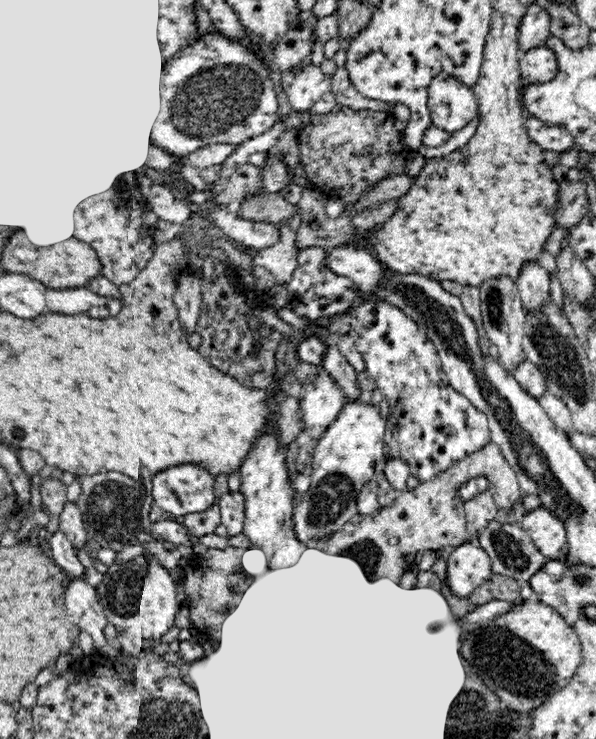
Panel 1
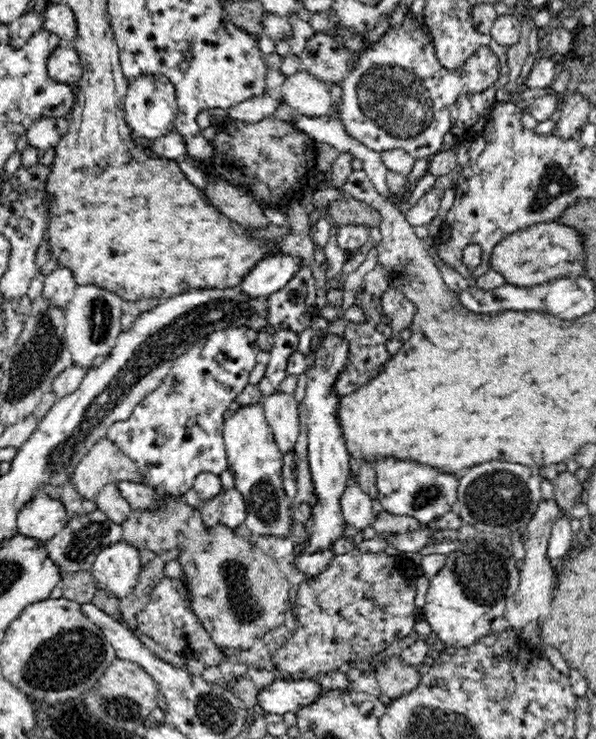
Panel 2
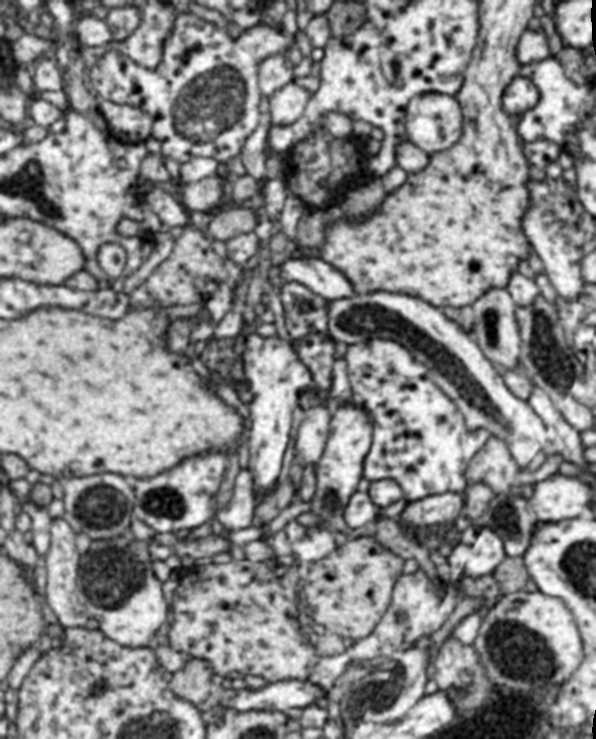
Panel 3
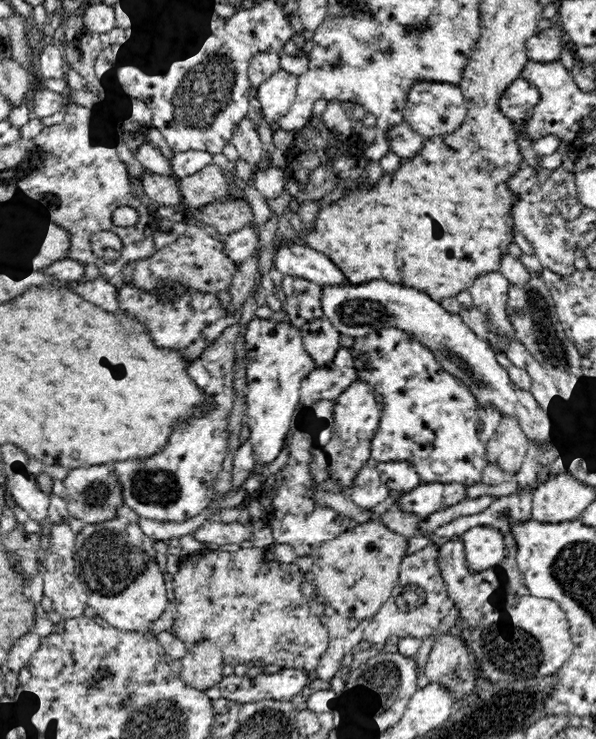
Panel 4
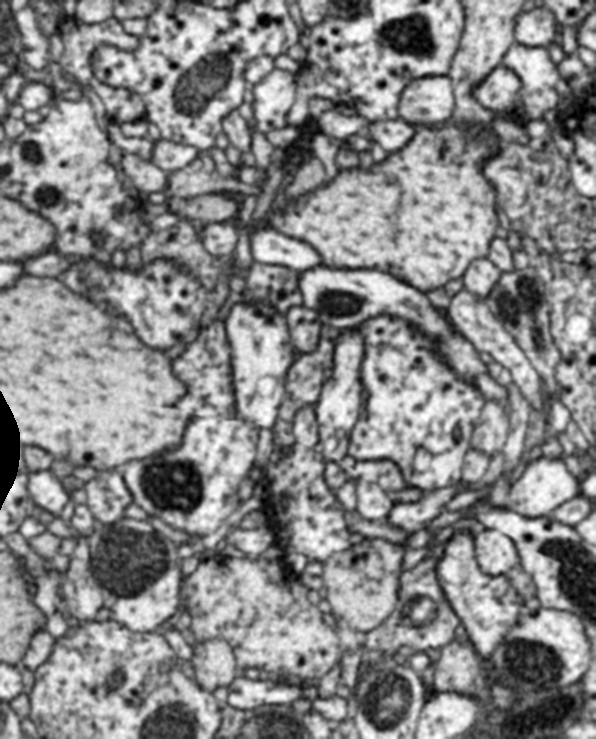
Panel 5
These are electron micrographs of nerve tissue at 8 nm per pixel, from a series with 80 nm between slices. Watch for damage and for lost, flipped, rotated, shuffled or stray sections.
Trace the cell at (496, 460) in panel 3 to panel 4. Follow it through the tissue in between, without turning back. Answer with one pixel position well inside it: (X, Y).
(507, 448)

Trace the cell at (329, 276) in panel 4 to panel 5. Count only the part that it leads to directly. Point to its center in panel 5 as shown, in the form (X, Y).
(268, 246)

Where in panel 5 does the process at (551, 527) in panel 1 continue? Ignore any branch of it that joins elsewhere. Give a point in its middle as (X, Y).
(546, 483)

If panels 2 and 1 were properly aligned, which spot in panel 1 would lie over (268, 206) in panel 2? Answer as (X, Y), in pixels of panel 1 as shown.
(343, 192)

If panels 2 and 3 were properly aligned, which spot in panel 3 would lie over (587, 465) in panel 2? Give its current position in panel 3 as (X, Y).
(14, 477)

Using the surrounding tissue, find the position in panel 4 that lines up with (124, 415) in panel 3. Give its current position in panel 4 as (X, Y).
(119, 405)

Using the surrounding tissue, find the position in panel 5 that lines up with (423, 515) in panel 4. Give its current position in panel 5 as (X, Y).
(428, 526)

